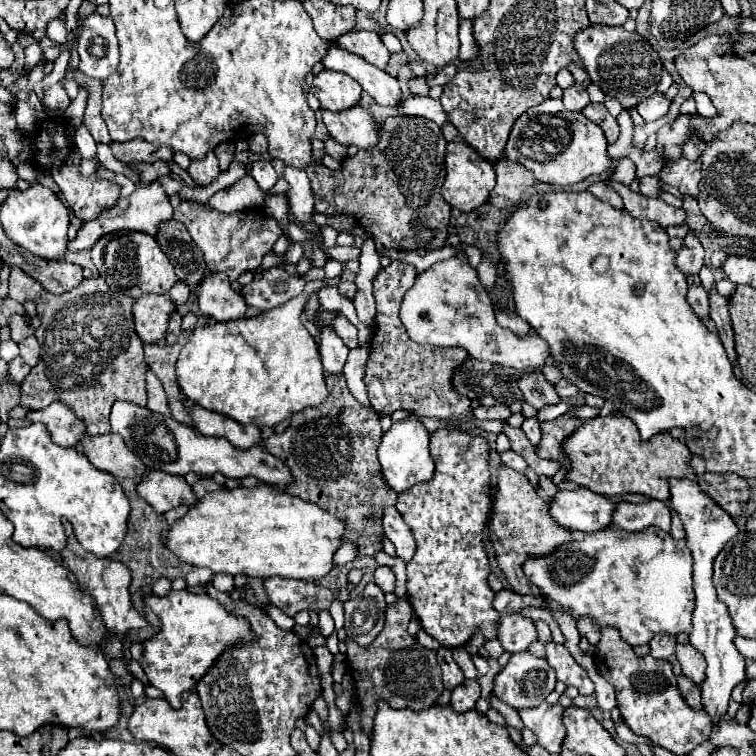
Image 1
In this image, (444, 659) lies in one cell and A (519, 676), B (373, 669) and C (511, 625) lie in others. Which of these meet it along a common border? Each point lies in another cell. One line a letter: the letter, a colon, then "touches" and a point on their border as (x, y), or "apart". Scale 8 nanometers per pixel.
A: apart
B: touches (440, 669)
C: apart

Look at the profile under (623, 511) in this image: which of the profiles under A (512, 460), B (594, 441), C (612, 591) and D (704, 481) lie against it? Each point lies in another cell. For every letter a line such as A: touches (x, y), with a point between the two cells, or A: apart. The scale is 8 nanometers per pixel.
A: apart
B: touches (657, 499)
C: touches (640, 531)
D: apart

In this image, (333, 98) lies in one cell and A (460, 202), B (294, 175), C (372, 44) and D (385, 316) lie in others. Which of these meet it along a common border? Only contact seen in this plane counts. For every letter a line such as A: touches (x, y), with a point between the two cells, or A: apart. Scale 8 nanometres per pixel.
A: apart
B: apart
C: apart
D: apart

